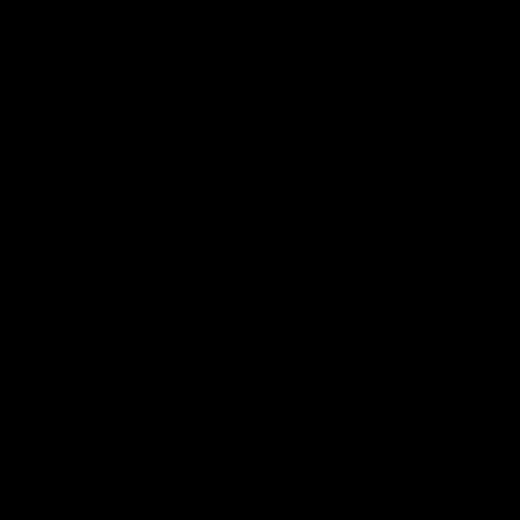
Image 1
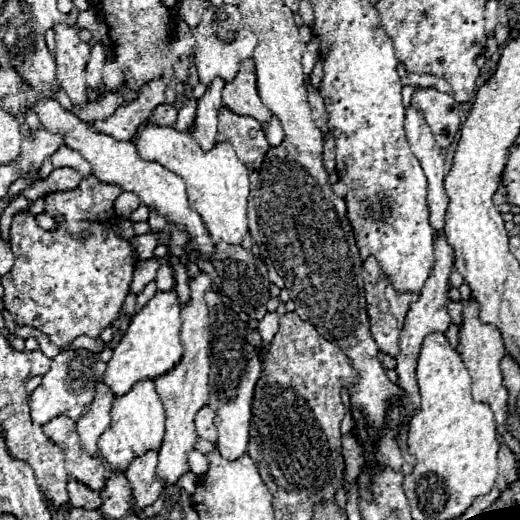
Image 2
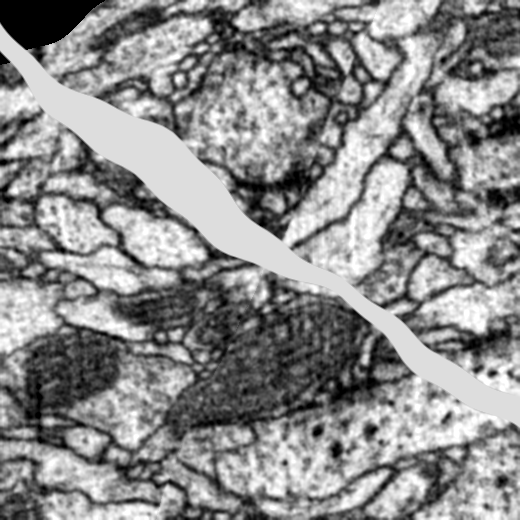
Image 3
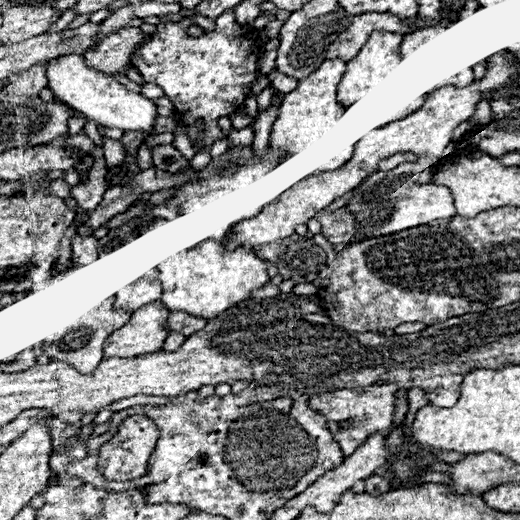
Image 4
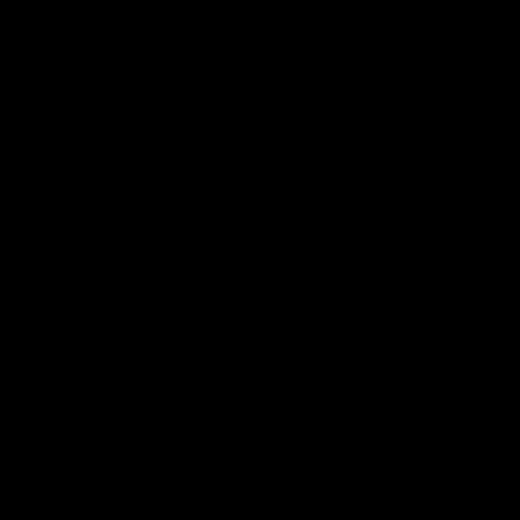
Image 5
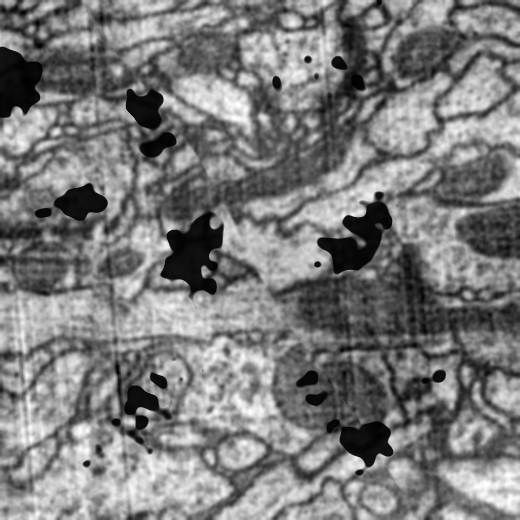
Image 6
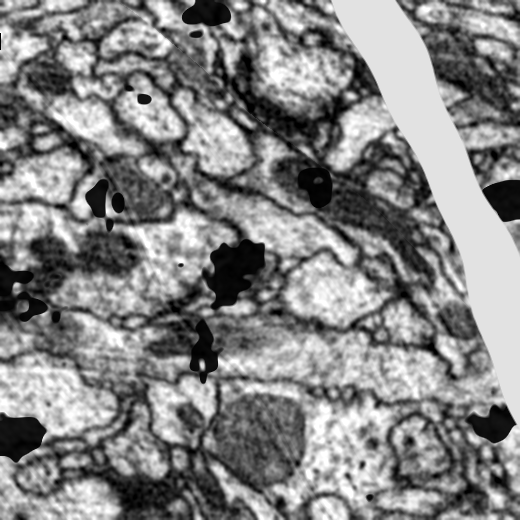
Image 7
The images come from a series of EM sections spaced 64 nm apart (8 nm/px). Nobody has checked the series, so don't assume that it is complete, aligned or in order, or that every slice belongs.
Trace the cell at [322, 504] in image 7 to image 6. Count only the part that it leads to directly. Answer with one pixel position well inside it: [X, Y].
[238, 452]

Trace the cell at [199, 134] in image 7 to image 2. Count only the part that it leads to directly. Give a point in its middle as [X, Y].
[152, 346]

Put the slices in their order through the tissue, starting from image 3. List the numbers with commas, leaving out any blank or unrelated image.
3, 2, 4, 6, 7

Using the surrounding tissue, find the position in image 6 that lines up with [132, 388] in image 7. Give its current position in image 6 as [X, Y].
[470, 363]

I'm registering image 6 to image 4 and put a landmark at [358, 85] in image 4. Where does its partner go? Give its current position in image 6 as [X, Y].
[454, 104]

